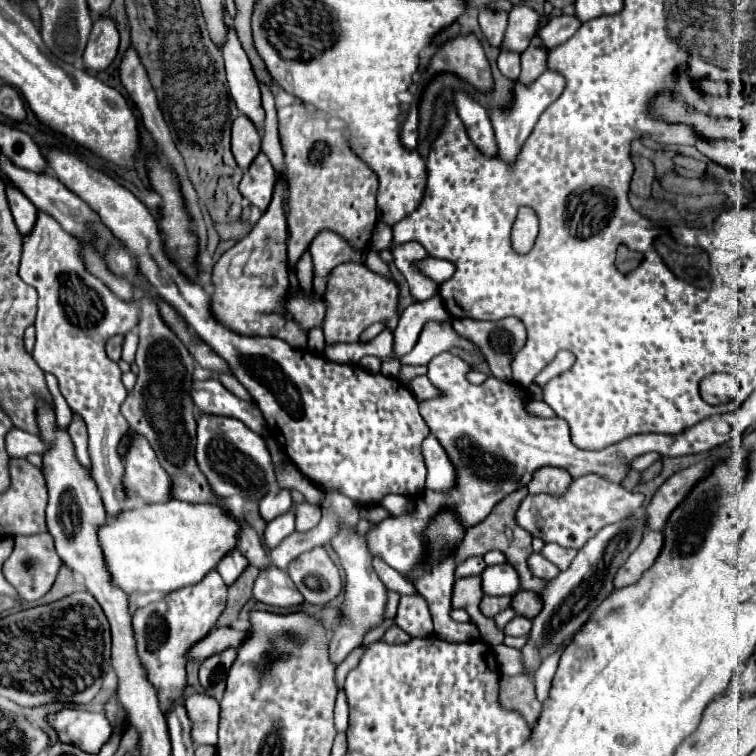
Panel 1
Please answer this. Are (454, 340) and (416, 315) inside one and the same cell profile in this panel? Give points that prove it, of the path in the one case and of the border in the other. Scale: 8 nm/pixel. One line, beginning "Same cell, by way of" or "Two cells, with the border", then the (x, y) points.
Two cells, with the border (400, 359), (413, 350), (419, 339), (422, 327), (428, 321), (452, 319)

